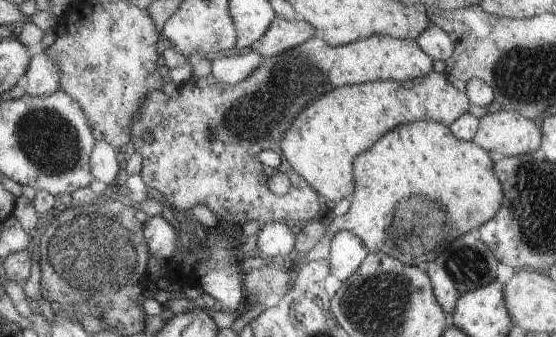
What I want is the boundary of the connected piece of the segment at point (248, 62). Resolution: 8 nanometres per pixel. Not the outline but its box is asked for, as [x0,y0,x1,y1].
[211,52,263,85]

